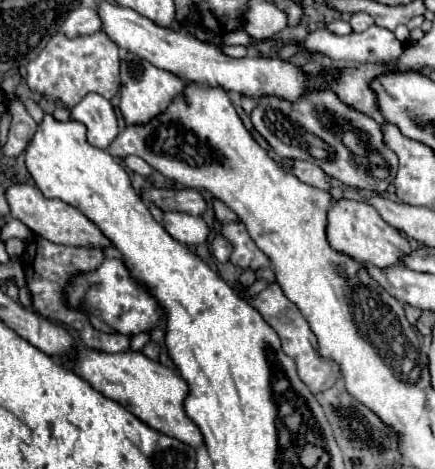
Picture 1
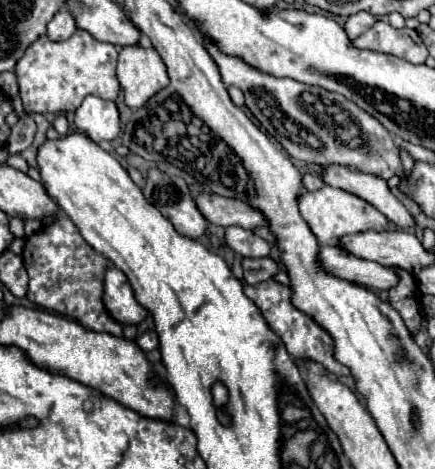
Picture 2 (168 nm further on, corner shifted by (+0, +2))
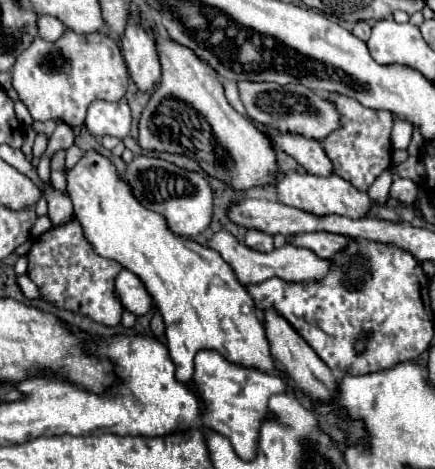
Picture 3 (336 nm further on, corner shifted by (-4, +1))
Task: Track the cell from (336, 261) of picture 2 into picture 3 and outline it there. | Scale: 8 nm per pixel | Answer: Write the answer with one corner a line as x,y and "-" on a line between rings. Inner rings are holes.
217,231
207,239
207,247
215,249
229,263
235,277
245,285
263,283
271,277
279,277
283,281
311,281
311,279
323,277
323,273
327,273
327,259
319,259
319,257
315,257
315,253
307,253
307,249
299,249
289,243
281,249
273,249
271,253
261,253
261,251
255,251
255,249
239,243
231,233

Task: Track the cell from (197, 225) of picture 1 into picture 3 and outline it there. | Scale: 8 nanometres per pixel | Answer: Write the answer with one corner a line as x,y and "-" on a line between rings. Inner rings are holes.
135,155
123,173
123,181
129,183
133,197
149,211
165,217
167,227
181,237
195,237
203,233
213,217
213,191
201,173
181,169
165,159

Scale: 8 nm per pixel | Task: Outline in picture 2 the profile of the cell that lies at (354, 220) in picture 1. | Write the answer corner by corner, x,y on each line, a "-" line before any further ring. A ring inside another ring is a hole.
327,184
317,192
305,192
299,198
299,210
307,220
309,228
313,230
313,234
317,236
319,246
341,246
341,238
345,236
353,236
369,230
375,230
375,232
387,230
387,218
377,208
373,208
359,196
353,196
339,188
331,188

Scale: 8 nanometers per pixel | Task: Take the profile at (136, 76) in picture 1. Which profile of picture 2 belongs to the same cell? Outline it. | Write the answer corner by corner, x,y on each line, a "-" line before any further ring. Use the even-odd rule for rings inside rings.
127,46
119,54
117,78
125,92
125,104
129,108
141,108
151,96
169,84
169,76
161,56
155,48

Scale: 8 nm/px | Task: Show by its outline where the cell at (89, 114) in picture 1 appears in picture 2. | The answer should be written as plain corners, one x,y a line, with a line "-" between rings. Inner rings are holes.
87,96
75,110
75,126
93,142
115,140
119,136
119,112
115,102
99,96

